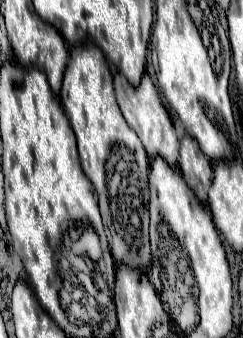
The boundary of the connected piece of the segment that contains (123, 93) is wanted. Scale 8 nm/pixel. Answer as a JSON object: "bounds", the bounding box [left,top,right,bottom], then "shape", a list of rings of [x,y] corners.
{"bounds":[115,74,179,166],"shape":[[[115,74],[115,94],[117,94],[117,104],[121,108],[123,118],[137,132],[139,140],[143,142],[143,148],[145,148],[147,156],[149,158],[161,156],[169,166],[177,166],[179,140],[177,140],[177,134],[175,134],[173,122],[169,118],[169,112],[161,104],[161,98],[159,98],[157,88],[153,86],[151,78],[145,74],[141,78],[141,84],[137,88],[133,88],[133,86],[129,86],[129,82],[125,82],[125,78],[121,78],[121,74]]]}

